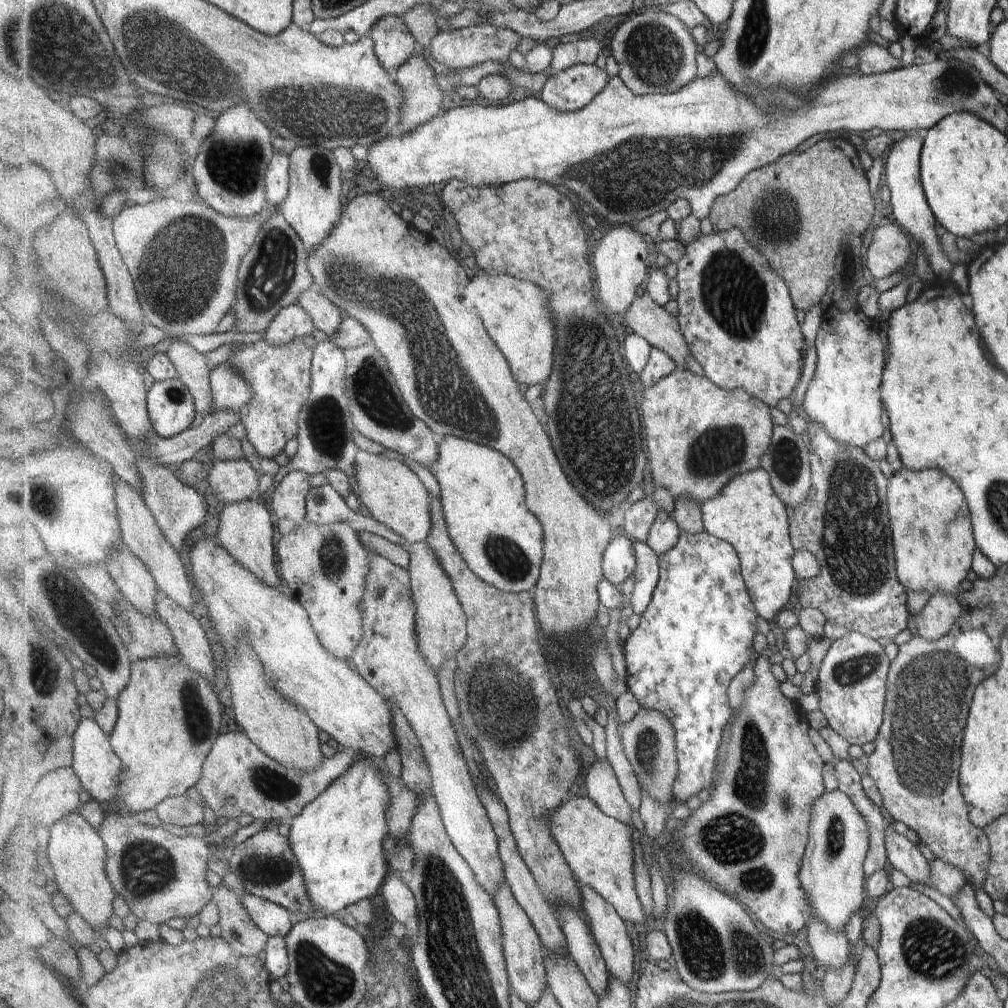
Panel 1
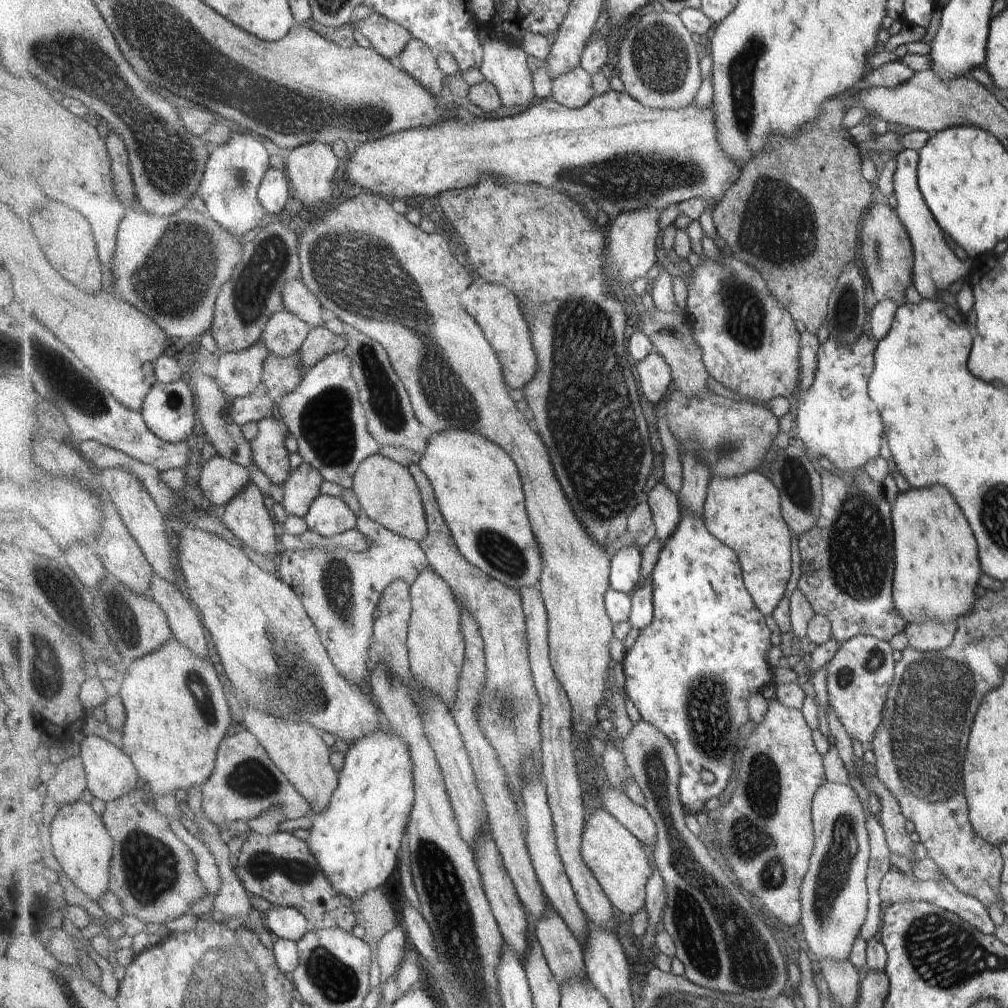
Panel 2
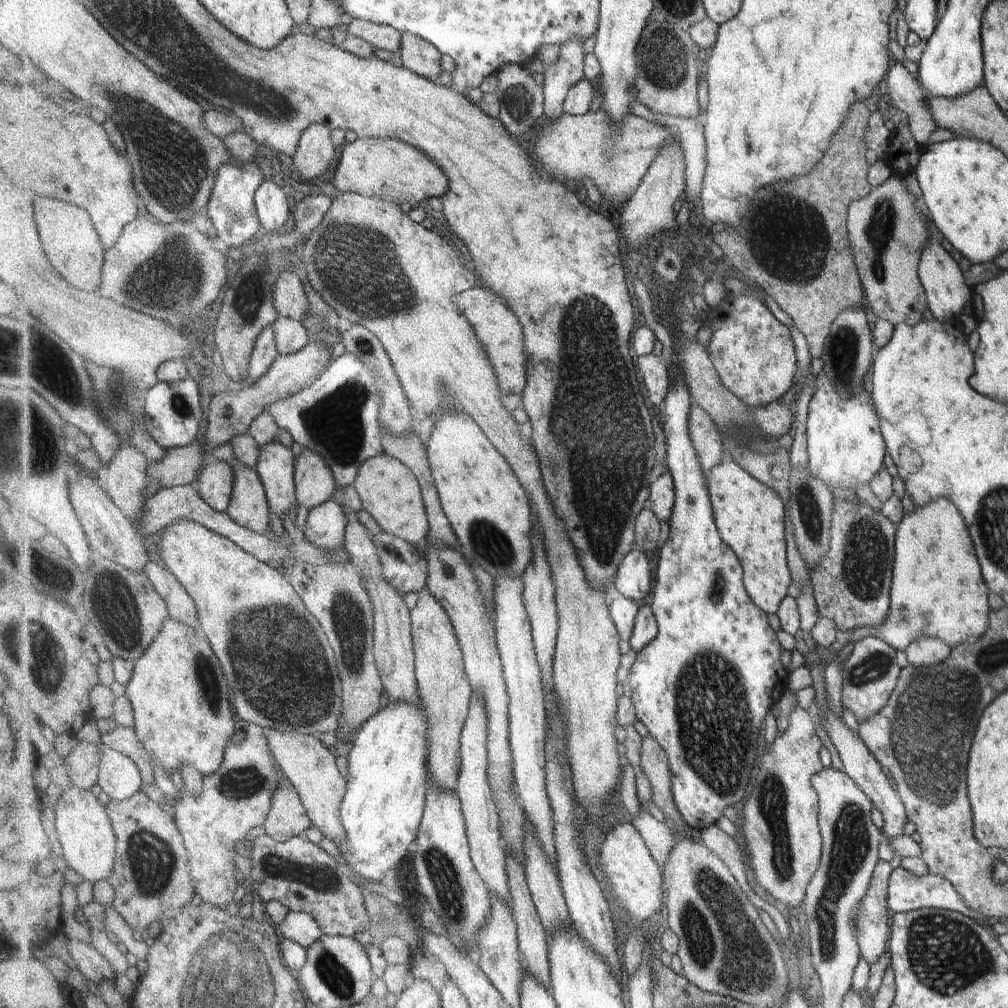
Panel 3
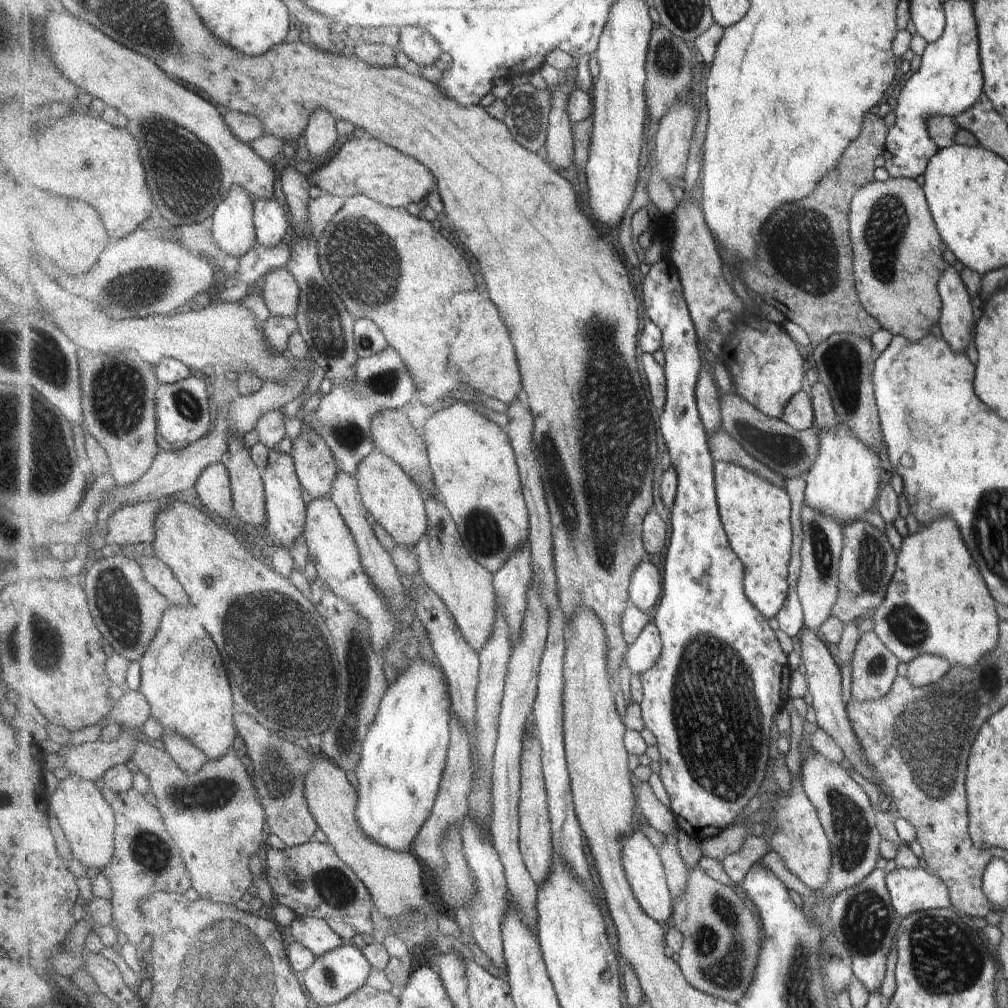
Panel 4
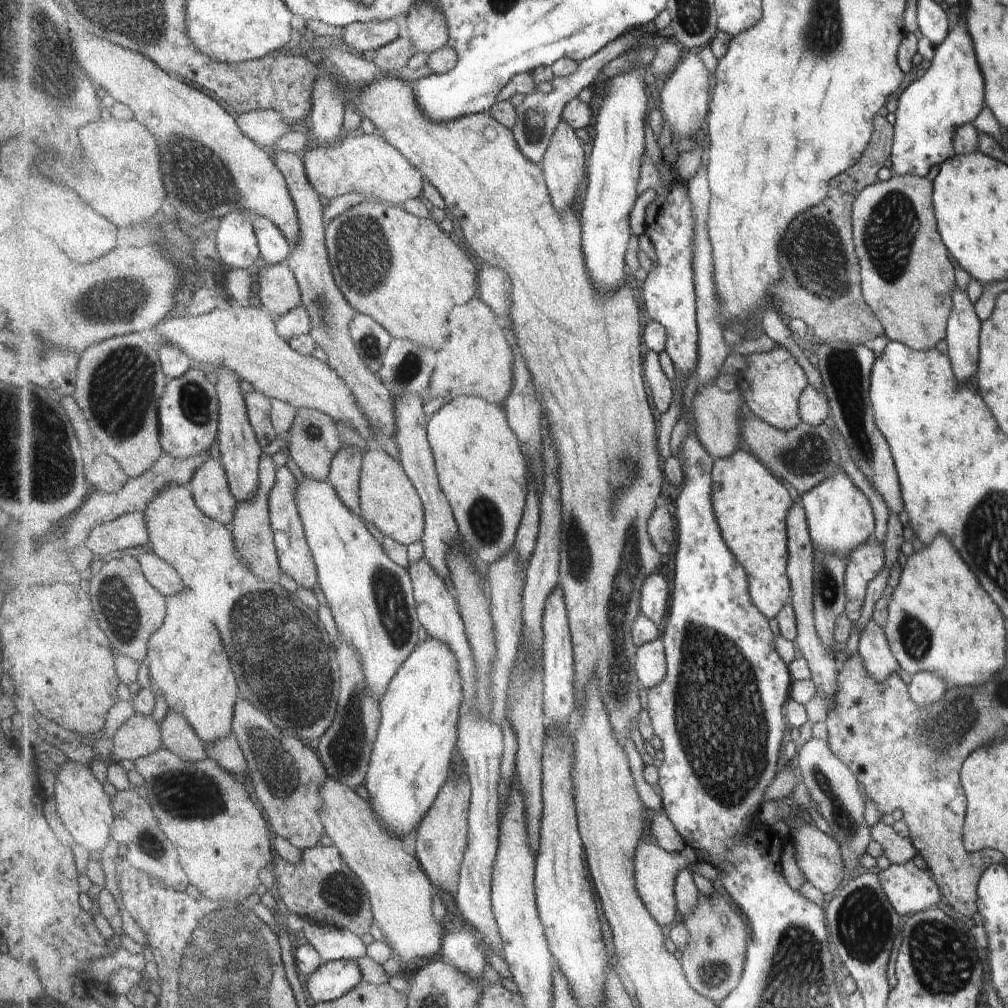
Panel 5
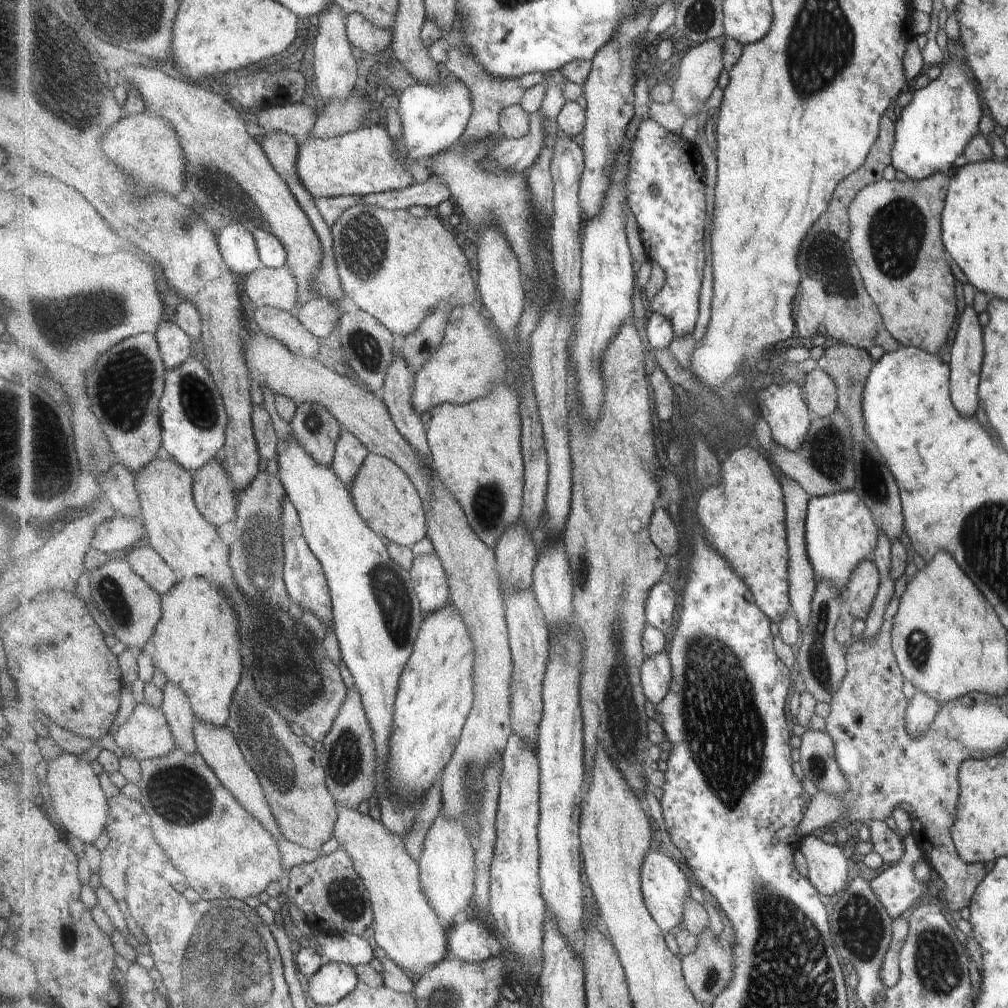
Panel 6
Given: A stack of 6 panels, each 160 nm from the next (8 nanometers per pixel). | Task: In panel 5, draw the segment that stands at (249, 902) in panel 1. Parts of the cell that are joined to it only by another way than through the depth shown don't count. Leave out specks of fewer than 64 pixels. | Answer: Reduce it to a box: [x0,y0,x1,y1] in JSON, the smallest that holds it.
[302,920,368,963]

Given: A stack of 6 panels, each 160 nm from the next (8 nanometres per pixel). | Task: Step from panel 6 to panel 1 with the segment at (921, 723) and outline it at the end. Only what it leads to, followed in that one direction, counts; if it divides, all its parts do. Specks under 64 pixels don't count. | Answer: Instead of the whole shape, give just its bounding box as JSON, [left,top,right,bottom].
[913,593,960,642]

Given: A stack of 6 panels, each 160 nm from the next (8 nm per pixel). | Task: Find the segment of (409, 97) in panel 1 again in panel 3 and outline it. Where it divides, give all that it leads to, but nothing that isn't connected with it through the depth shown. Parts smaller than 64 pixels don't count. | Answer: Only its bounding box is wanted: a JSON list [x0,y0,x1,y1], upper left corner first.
[400,33,443,83]

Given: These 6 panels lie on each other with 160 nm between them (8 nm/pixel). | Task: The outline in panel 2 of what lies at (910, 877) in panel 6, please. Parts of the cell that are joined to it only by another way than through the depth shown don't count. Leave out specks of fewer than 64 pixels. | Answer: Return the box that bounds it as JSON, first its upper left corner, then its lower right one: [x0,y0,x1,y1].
[878,871,995,935]

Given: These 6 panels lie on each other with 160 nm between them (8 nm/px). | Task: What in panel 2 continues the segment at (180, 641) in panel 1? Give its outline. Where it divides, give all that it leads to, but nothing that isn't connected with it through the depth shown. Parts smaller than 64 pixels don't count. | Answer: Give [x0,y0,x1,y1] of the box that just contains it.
[149,573,207,657]

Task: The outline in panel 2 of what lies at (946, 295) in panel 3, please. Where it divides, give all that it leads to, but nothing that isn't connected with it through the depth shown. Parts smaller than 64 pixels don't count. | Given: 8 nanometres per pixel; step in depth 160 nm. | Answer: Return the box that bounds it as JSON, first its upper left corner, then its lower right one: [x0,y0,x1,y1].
[892,149,971,301]

